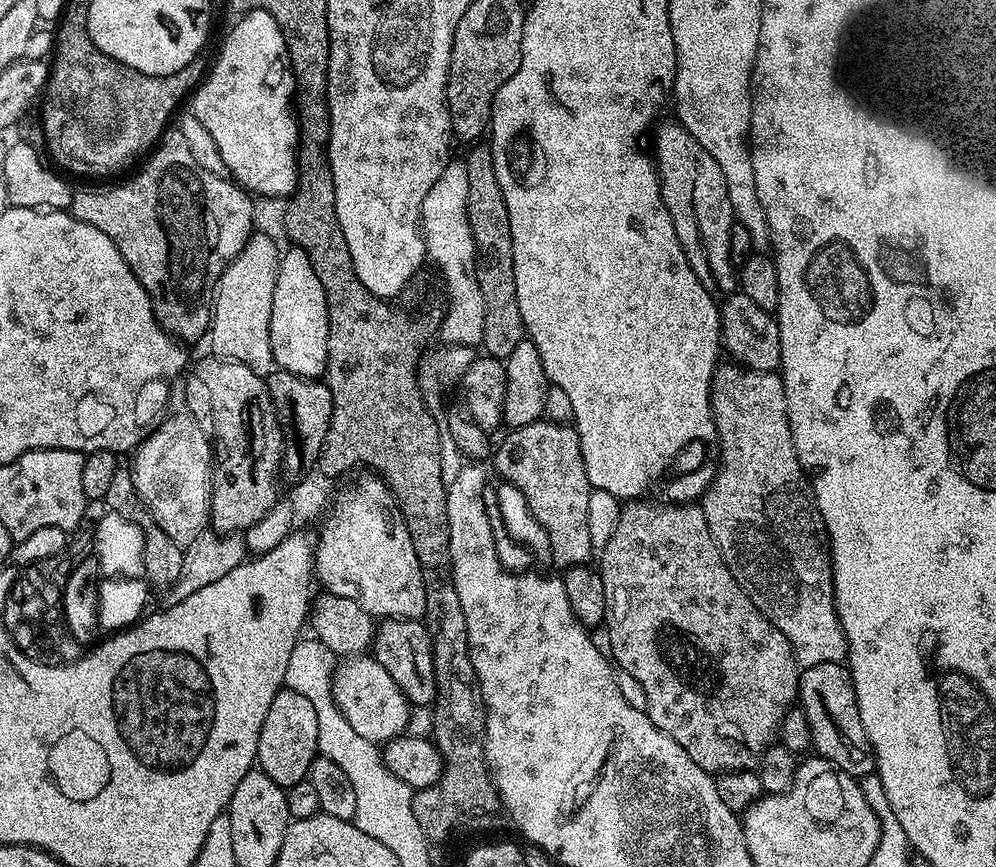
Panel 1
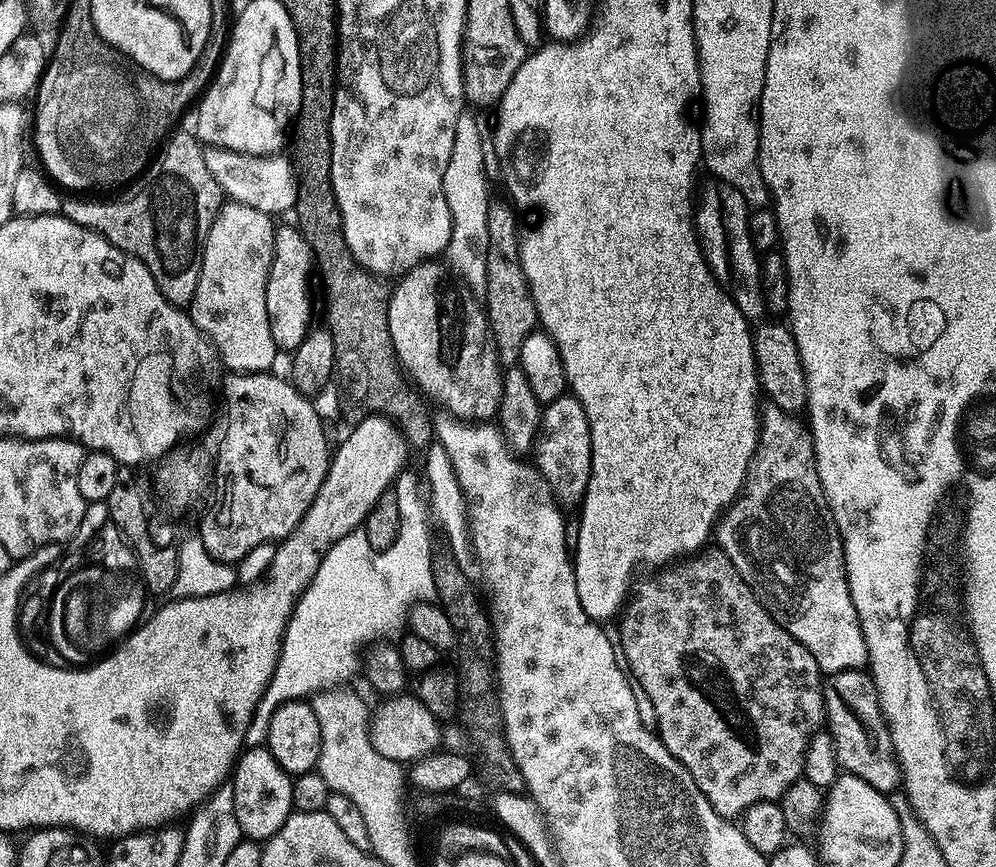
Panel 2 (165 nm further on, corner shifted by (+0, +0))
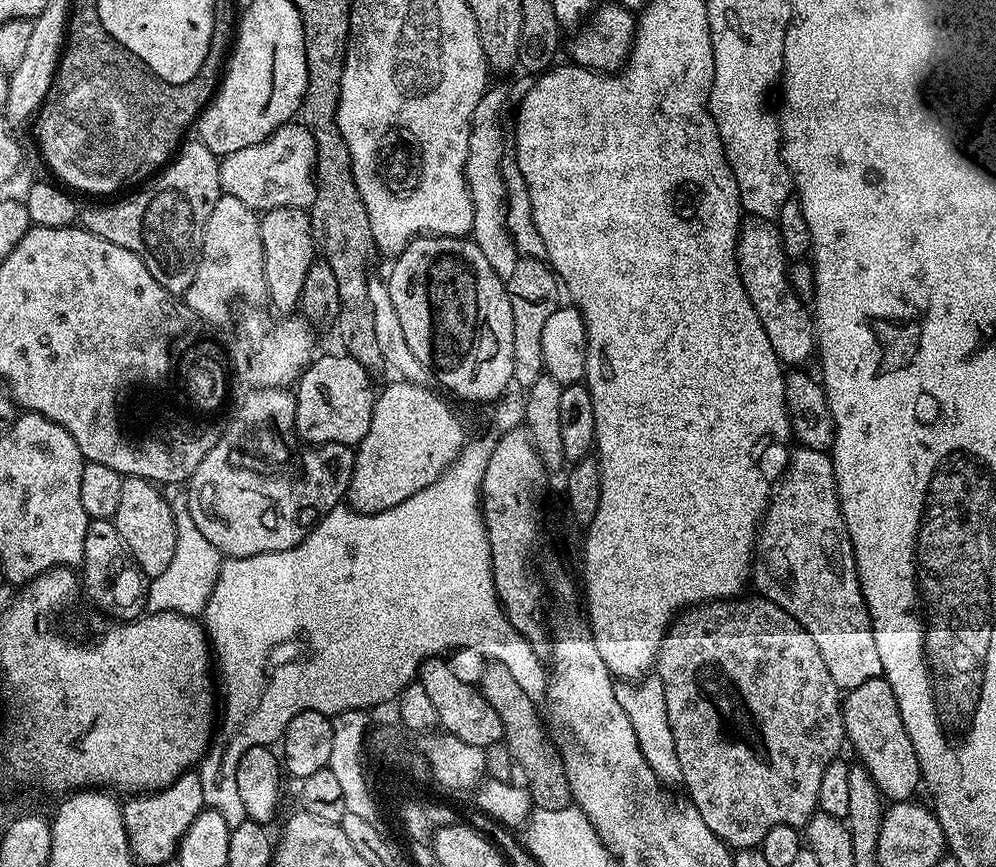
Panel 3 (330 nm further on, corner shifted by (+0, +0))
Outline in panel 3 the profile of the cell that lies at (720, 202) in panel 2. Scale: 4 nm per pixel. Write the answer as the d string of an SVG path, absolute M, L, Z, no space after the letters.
M748 216L740 225L736 261L742 286L746 286L746 294L780 363L785 366L807 365L804 363L817 355L814 316L809 309L808 312L804 309L801 293L792 289L792 280L788 277L790 258L784 253L779 227L773 221Z

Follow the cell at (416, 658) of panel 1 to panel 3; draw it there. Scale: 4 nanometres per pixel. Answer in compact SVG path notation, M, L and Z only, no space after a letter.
M432 656L429 660L423 660L420 664L418 682L422 690L426 690L430 703L438 713L439 727L447 735L485 750L491 749L491 744L499 745L503 741L504 727L502 718L498 718L498 710L494 710L494 706L486 703L477 685L460 681L450 671L447 659Z

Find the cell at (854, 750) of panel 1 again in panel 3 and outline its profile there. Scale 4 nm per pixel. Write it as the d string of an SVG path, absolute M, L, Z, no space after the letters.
M883 676L862 686L847 689L842 700L844 709L844 735L847 743L852 744L859 763L868 771L870 778L880 787L889 801L912 800L915 792L922 788L918 754L914 754L914 742L902 726L902 714L898 710L898 698L890 690L890 682Z

